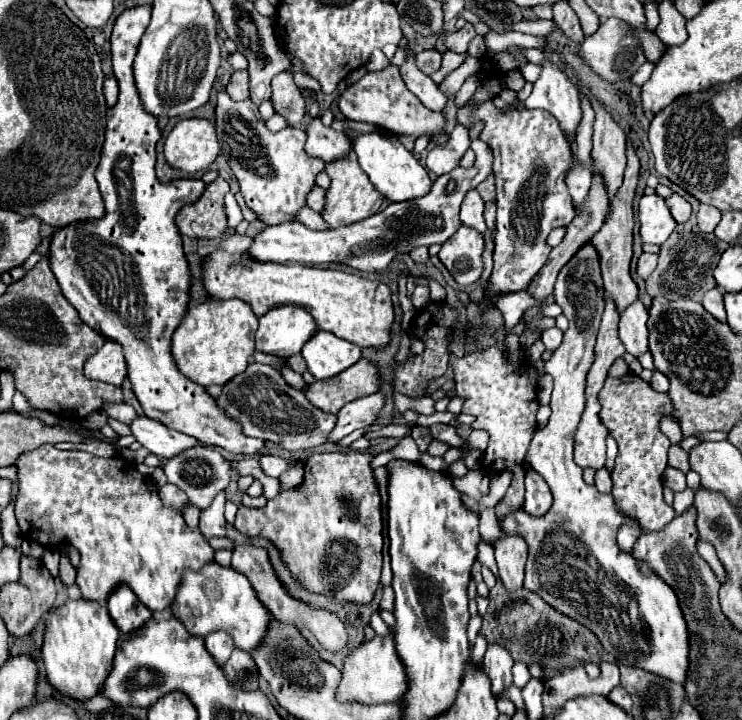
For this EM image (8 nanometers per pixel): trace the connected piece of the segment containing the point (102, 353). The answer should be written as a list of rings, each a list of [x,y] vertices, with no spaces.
[[[105,340],[103,348],[85,362],[85,376],[113,386],[121,386],[127,376],[127,364],[121,346],[117,342]]]

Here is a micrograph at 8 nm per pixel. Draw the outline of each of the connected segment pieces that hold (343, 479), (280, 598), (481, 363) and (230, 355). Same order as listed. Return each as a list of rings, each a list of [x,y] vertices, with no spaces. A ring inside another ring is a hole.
[[[329,452],[311,454],[305,460],[305,478],[299,490],[281,492],[263,508],[239,506],[235,528],[249,536],[265,536],[283,552],[283,560],[291,572],[313,592],[333,594],[337,600],[371,602],[381,578],[381,550],[383,550],[383,516],[381,498],[369,468],[373,456],[367,452]]]
[[[251,544],[235,546],[235,548],[233,548],[231,566],[233,566],[237,572],[243,572],[243,574],[249,578],[249,582],[253,584],[253,588],[255,588],[259,600],[269,608],[269,612],[271,612],[277,620],[289,622],[289,624],[295,624],[295,626],[301,626],[301,624],[303,624],[303,626],[309,628],[309,632],[319,640],[319,644],[321,644],[325,650],[333,652],[333,654],[337,654],[337,652],[341,652],[341,650],[347,648],[349,634],[347,634],[347,624],[345,624],[345,620],[341,620],[337,614],[333,614],[333,612],[329,612],[329,610],[325,610],[325,608],[321,608],[321,606],[311,606],[311,604],[307,604],[307,602],[301,602],[301,600],[293,598],[293,596],[287,592],[287,588],[283,586],[283,582],[277,578],[275,568],[273,568],[273,564],[271,564],[271,560],[269,560],[269,552],[267,552],[265,548],[261,548],[261,546],[251,546]]]
[[[503,344],[489,346],[485,350],[467,354],[463,358],[455,360],[453,368],[455,368],[457,396],[465,398],[463,412],[477,416],[477,420],[473,422],[473,428],[483,428],[489,432],[489,446],[485,450],[483,468],[487,472],[511,470],[515,476],[513,484],[507,490],[501,504],[495,506],[497,518],[503,518],[511,508],[523,506],[523,492],[525,492],[523,458],[525,458],[525,452],[533,438],[533,432],[537,428],[537,420],[535,420],[535,414],[539,408],[537,388],[527,378],[527,366],[517,366],[517,368],[507,366]]]
[[[209,300],[199,306],[193,306],[187,310],[183,322],[179,328],[173,332],[171,338],[171,354],[175,358],[175,364],[183,376],[193,380],[195,384],[209,386],[209,384],[225,384],[229,382],[235,374],[245,372],[253,352],[255,352],[255,330],[257,330],[257,316],[253,310],[241,302],[241,300]]]

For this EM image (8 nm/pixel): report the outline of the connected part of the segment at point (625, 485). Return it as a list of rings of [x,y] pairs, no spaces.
[[[627,372],[621,378],[607,378],[603,390],[599,392],[599,402],[601,402],[601,412],[599,412],[601,420],[619,444],[619,454],[617,454],[617,462],[615,462],[615,468],[613,468],[613,490],[611,490],[611,494],[615,496],[617,506],[625,514],[637,516],[643,530],[661,530],[665,524],[669,524],[675,518],[673,506],[667,506],[665,500],[663,500],[663,470],[667,466],[667,450],[669,450],[671,442],[659,430],[661,414],[663,412],[673,414],[671,402],[667,398],[667,394],[655,392],[647,382],[643,382],[633,372]]]

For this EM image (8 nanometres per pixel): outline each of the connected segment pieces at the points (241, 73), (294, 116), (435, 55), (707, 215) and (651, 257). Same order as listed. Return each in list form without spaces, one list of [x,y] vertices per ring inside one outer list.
[[[235,70],[229,84],[227,84],[227,92],[233,100],[249,98],[249,72],[247,70]]]
[[[281,72],[273,78],[273,102],[275,102],[275,110],[279,114],[283,114],[289,124],[299,124],[307,110],[305,110],[305,96],[303,90],[295,84],[293,74],[291,72]]]
[[[423,50],[415,54],[415,64],[423,74],[431,76],[441,66],[441,54],[437,50]]]
[[[701,204],[699,206],[699,212],[697,212],[697,224],[703,232],[713,232],[717,228],[717,224],[721,222],[721,212],[713,206],[705,206]]]
[[[643,252],[641,258],[639,258],[639,262],[637,262],[637,274],[641,278],[647,278],[655,270],[655,266],[657,266],[657,254]]]

